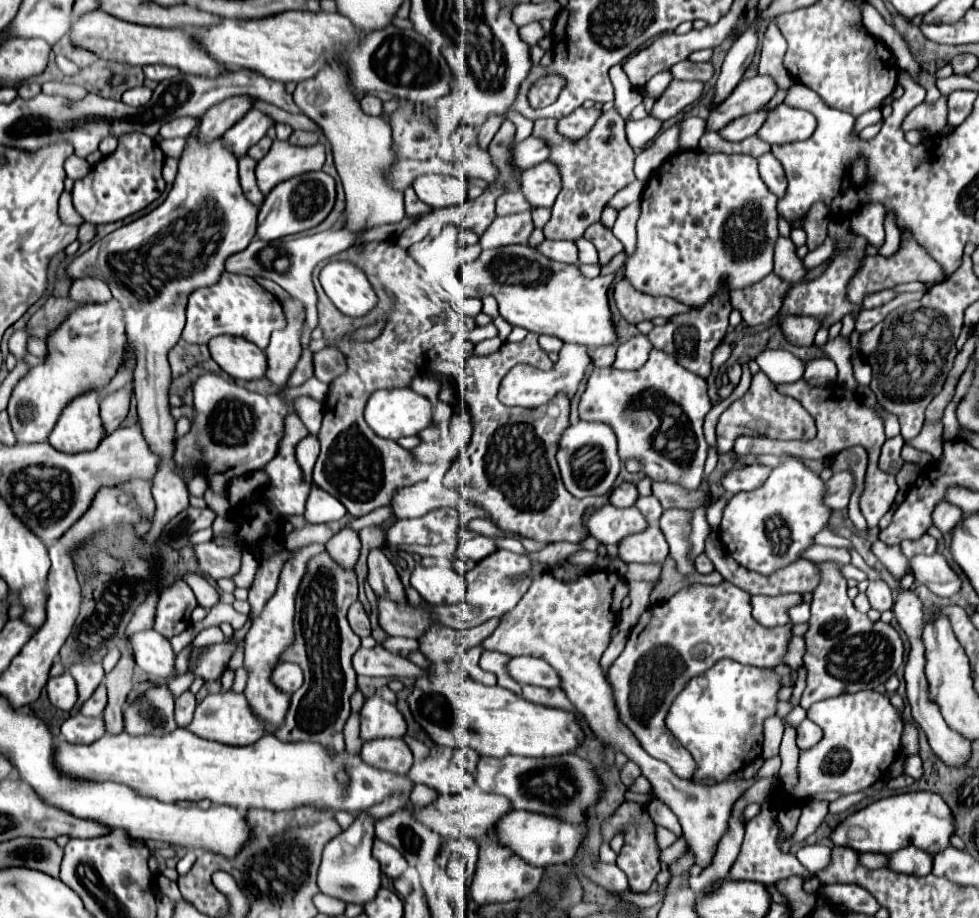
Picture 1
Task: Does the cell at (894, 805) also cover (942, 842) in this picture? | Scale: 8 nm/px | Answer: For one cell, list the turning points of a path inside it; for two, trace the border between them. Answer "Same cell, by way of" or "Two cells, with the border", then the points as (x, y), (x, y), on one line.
Same cell, by way of (909, 820), (934, 827), (942, 840)

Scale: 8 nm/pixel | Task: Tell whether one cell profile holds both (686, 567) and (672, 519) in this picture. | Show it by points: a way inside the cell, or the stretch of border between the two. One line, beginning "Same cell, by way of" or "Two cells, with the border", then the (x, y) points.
Same cell, by way of (685, 566), (681, 523)

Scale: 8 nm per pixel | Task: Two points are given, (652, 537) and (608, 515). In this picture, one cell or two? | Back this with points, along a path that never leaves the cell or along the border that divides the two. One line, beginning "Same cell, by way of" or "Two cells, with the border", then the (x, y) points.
Two cells, with the border (617, 546), (619, 545), (619, 542), (622, 541), (623, 538), (630, 537), (631, 534), (636, 534), (642, 532), (643, 530), (646, 530), (648, 524)

